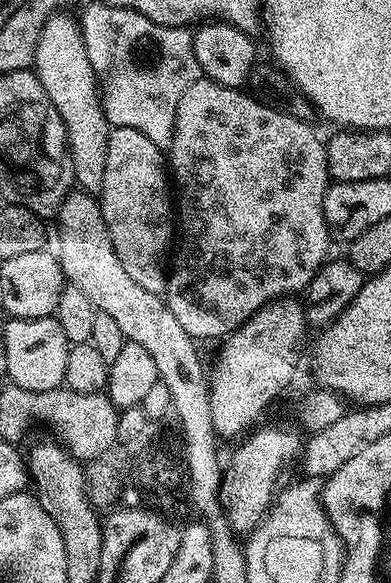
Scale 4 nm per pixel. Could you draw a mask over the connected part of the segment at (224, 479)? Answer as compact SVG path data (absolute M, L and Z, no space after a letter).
M281 423L260 427L241 441L243 443L234 451L229 463L227 459L227 466L221 476L221 506L237 533L252 533L257 528L277 498L279 488L286 482L284 479L289 466L303 455L303 437L301 439L300 430L292 431Z

